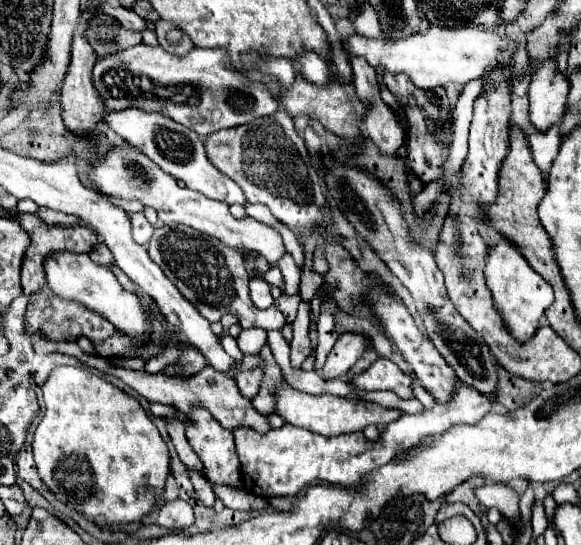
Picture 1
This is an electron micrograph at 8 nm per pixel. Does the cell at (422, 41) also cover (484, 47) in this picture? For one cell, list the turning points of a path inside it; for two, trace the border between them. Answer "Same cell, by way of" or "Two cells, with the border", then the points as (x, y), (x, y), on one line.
Same cell, by way of (453, 43)

